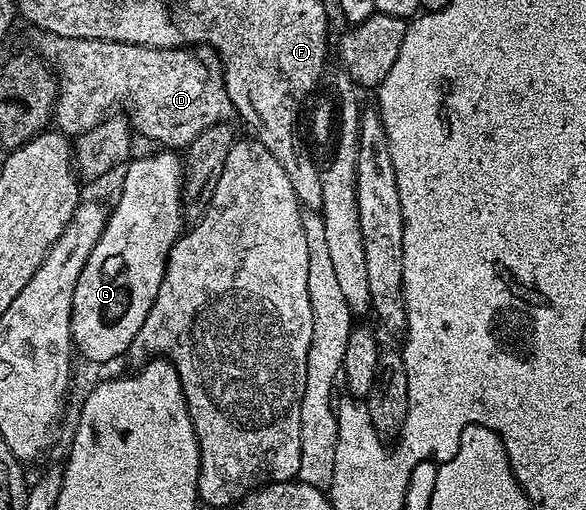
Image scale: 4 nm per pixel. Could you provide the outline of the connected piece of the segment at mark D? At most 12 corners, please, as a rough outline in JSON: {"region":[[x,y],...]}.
{"region":[[45,32],[67,136],[117,102],[162,148],[235,117],[217,61]]}

